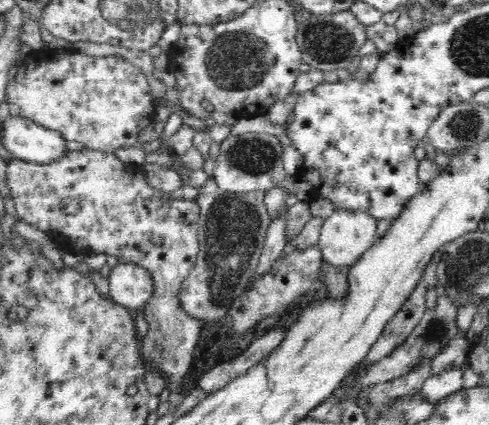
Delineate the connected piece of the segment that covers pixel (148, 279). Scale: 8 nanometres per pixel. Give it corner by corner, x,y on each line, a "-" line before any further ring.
118,264
111,269
109,295
127,309
139,309
154,296
154,279
142,266

